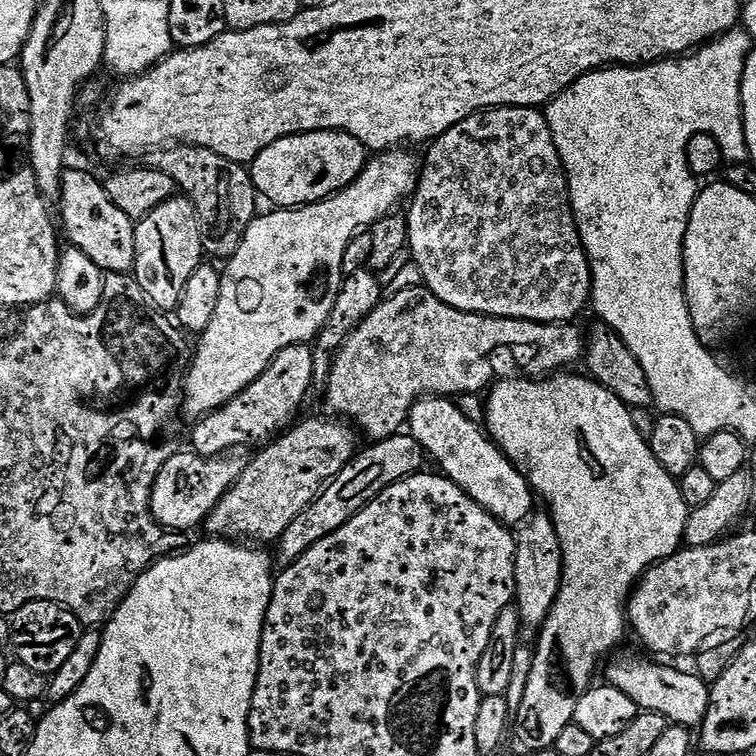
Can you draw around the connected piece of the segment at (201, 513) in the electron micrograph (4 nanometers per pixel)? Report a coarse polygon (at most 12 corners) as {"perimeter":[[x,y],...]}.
{"perimeter":[[177,450],[152,487],[152,517],[191,533],[242,478],[240,454]]}

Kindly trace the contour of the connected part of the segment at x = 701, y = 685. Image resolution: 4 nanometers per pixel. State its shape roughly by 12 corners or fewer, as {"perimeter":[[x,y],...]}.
{"perimeter":[[644,656],[611,661],[607,683],[641,710],[699,729],[709,685]]}

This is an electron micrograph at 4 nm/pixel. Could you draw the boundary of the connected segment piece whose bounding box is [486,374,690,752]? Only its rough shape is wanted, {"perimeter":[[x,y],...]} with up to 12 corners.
{"perimeter":[[587,374],[501,378],[486,431],[564,551],[514,721],[574,721],[689,507]]}

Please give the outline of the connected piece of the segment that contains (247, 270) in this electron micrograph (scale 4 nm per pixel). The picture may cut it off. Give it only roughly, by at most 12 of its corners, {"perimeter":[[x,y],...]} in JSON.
{"perimeter":[[408,150],[257,215],[222,268],[183,415],[315,341],[356,233],[416,190]]}

